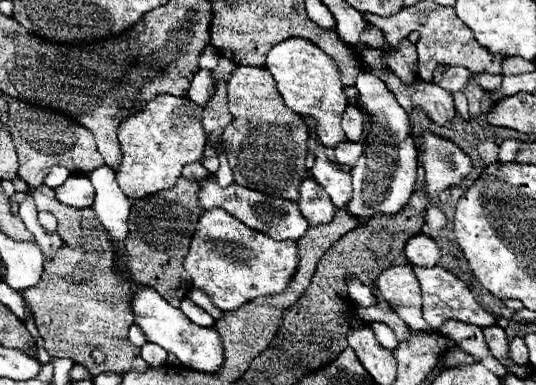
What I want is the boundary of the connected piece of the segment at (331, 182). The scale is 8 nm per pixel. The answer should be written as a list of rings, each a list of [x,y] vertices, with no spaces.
[[[309,140],[307,148],[315,156],[315,166],[311,168],[311,176],[325,188],[325,192],[331,196],[331,200],[337,208],[345,208],[349,198],[353,196],[351,176],[327,158],[325,146],[321,142]]]

